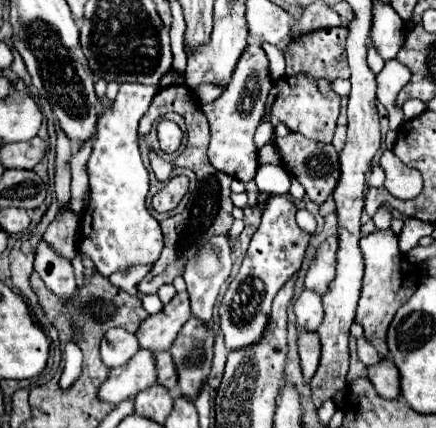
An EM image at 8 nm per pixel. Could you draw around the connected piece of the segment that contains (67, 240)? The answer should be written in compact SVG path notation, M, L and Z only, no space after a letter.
M62 207L58 217L48 225L44 241L50 243L62 257L74 259L78 249L78 215L70 207Z

